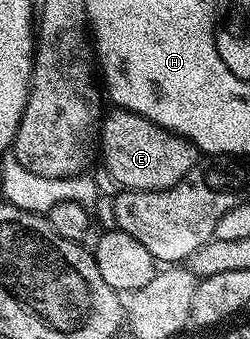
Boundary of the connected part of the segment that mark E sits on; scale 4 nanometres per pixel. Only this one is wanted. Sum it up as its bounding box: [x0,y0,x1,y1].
[98,109,198,190]

